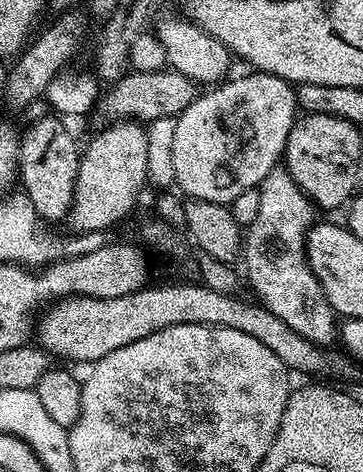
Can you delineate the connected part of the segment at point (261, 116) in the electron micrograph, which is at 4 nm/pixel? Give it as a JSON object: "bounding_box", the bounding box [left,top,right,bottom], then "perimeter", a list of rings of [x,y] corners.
{"bounding_box":[169,71,299,205],"perimeter":[[[249,71],[246,77],[229,80],[222,80],[216,87],[202,92],[175,119],[174,125],[177,126],[169,141],[169,161],[173,164],[173,177],[178,185],[176,188],[186,198],[195,201],[228,205],[235,199],[235,195],[258,188],[261,180],[271,170],[278,168],[285,151],[287,135],[299,116],[297,90],[282,77]]]}

